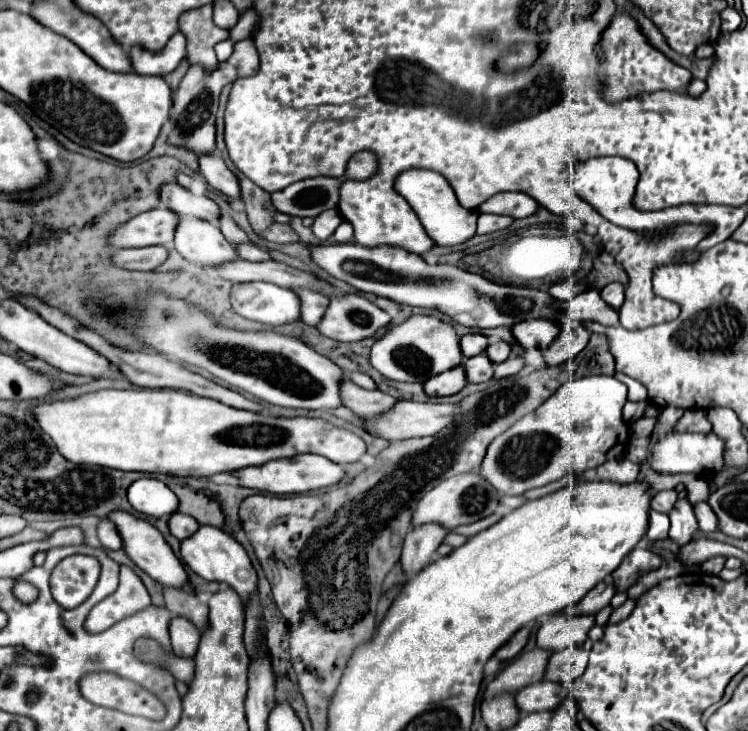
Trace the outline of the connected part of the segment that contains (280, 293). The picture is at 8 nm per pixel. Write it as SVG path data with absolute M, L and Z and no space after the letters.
M246 282L232 286L232 308L248 318L270 326L300 320L300 302L294 292L270 282Z

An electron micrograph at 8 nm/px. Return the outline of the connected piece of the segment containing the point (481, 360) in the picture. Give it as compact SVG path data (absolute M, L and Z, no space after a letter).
M486 352L466 358L464 368L466 368L468 382L486 382L494 376L494 362L488 358Z

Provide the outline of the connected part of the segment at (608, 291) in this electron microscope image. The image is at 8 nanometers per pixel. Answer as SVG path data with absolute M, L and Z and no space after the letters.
M612 282L612 284L608 284L608 286L604 286L600 290L600 296L614 310L620 310L622 308L622 302L624 302L624 286L620 282Z

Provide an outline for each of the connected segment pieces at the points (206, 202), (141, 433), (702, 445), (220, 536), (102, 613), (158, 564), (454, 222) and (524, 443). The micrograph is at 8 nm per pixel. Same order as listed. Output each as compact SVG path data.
M176 182L162 184L160 202L178 216L198 216L208 222L216 222L220 218L220 208L214 200L204 194L194 194Z
M98 390L98 392L90 392L90 394L82 394L78 398L70 398L70 400L56 400L56 402L44 402L38 406L30 406L32 416L36 418L38 426L52 438L52 442L56 444L58 452L74 464L96 464L96 466L104 466L104 468L114 468L114 470L138 470L138 472L150 472L150 474L170 474L170 476L212 476L218 472L234 472L238 468L244 466L260 466L266 464L268 460L274 458L290 458L296 454L304 454L304 452L312 452L312 454L320 454L326 456L328 460L336 462L336 464L348 464L348 462L356 462L362 458L362 454L366 452L366 444L360 436L336 428L326 420L314 420L314 418L270 418L270 416L262 416L258 412L248 412L248 410L236 410L230 408L226 404L220 404L212 398L200 398L182 390Z
M666 406L658 418L656 418L656 426L654 426L654 442L650 444L650 456L648 456L648 466L654 472L660 474L696 474L696 476L714 476L724 468L724 460L722 460L722 452L724 452L724 442L714 436L714 432L710 434L696 434L696 432L678 432L676 430L676 422L680 420L684 410L674 406Z
M200 526L192 536L180 542L180 556L188 564L188 568L198 576L202 576L204 580L230 584L244 602L250 600L250 596L256 592L256 572L252 568L246 550L242 548L242 544L238 544L230 534L222 532L220 528Z
M120 565L119 584L114 594L96 604L86 620L88 632L100 632L116 622L138 614L150 606L150 594L146 592L142 580L124 565Z
M110 512L106 516L118 530L120 538L122 538L122 548L126 552L126 556L140 568L144 570L150 578L154 578L156 582L160 582L162 586L180 586L184 588L188 584L188 578L186 578L186 572L184 572L184 566L180 564L180 560L174 556L172 548L168 546L168 542L164 540L164 536L160 534L160 530L156 526L152 526L150 522L142 520L142 518L134 518L130 512Z
M426 168L406 170L396 178L396 192L404 196L412 210L418 214L426 234L432 238L436 246L456 246L470 240L476 234L478 212L468 212L466 208L460 208L452 186L442 174Z
M614 376L570 380L540 408L492 440L480 466L480 476L500 494L520 496L532 488L560 480L568 472L584 472L598 468L606 460L621 458L625 448L622 437L628 441L628 426L622 420L624 404L626 386Z

